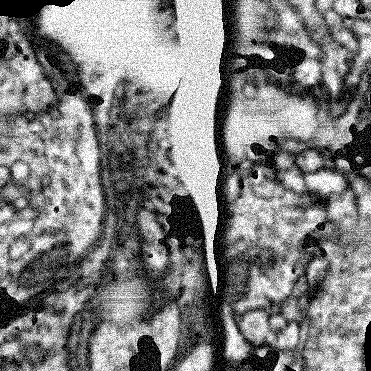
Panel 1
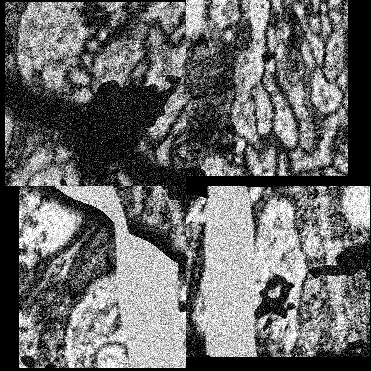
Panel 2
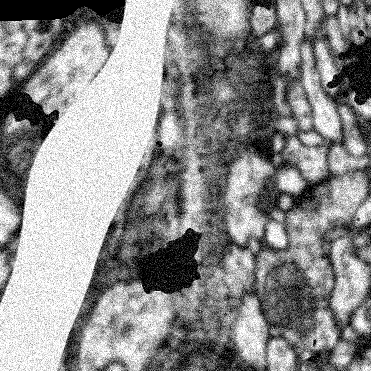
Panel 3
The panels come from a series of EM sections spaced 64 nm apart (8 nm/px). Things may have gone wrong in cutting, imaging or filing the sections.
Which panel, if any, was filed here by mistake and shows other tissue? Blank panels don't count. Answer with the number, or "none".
none

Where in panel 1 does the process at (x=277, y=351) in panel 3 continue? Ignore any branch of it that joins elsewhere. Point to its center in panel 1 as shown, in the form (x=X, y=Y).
(x=256, y=326)

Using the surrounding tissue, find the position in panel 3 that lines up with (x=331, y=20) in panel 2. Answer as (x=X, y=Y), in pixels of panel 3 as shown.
(x=370, y=27)

